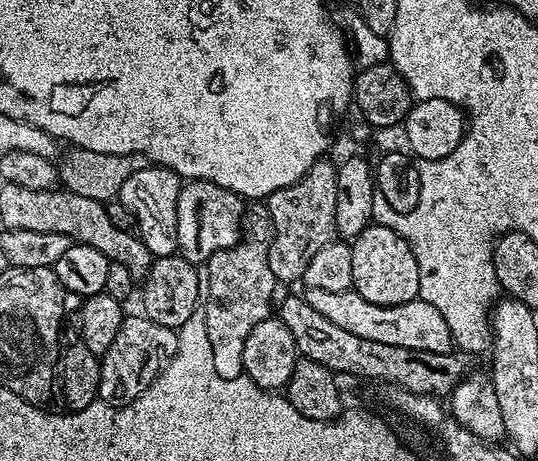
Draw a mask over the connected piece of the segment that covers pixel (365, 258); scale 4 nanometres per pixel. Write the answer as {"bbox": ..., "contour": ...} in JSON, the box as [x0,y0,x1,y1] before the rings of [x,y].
{"bbox":[350,225,419,305],"contour":[[[372,225],[366,227],[356,239],[350,240],[353,253],[353,290],[365,301],[373,301],[373,305],[405,305],[405,301],[419,298],[419,274],[417,273],[417,257],[413,257],[413,249],[393,229]]]}

